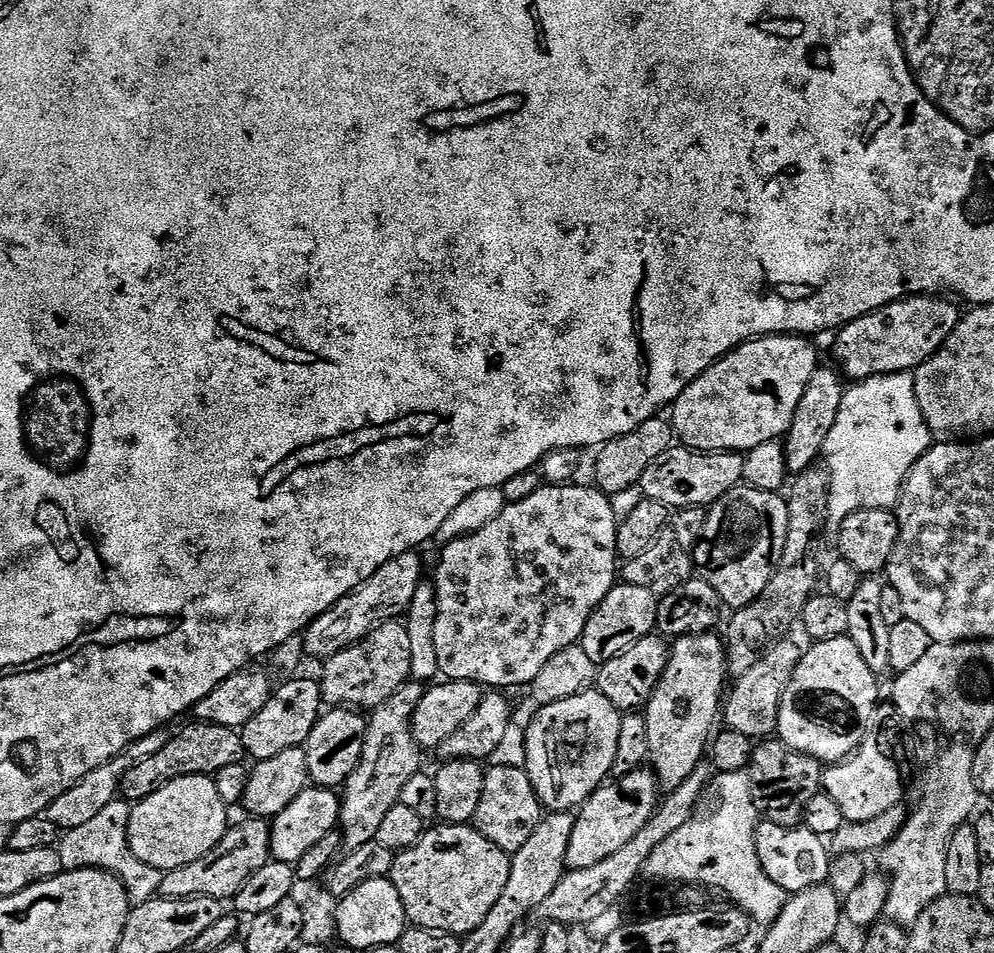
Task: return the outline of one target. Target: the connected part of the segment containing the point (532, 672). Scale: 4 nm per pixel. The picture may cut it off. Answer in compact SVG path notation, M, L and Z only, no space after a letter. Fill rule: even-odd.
M569 482L566 484L550 484L540 486L537 492L508 504L493 520L488 520L477 532L469 536L460 536L452 540L440 552L440 561L436 564L437 617L434 618L434 650L438 650L438 666L441 673L449 681L469 680L488 690L508 690L504 688L520 688L531 685L538 674L542 674L542 666L554 658L562 650L573 647L579 641L582 630L594 614L594 610L606 598L606 594L618 583L618 555L616 550L616 531L618 517L612 509L612 502L607 492L601 492L595 486L587 488L584 484Z

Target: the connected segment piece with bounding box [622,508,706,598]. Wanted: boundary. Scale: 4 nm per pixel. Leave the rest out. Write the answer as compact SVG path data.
M694 508L694 514L686 514L683 510L677 511L656 537L658 546L654 546L654 550L645 550L642 558L630 560L630 566L622 566L623 583L642 586L662 598L682 582L693 579L696 545L700 543L705 532L706 512L704 508Z

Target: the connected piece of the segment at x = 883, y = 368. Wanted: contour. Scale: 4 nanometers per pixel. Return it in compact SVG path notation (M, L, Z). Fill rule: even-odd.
M909 294L900 300L890 301L889 304L882 306L876 312L859 316L858 319L845 324L838 332L841 344L840 356L844 359L843 375L849 381L859 382L882 374L915 373L916 369L922 367L935 352L940 351L940 347L947 342L950 334L954 334L954 330L962 319L962 311L960 312L959 306L951 304L948 300L943 300L940 296L943 295Z

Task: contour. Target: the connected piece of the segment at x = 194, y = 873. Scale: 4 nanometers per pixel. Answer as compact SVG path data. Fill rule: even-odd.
M244 818L241 824L233 823L229 827L213 852L198 858L198 862L190 862L186 866L165 872L160 896L166 900L205 896L225 902L231 901L255 872L270 863L271 846L272 829L269 821L264 818Z

